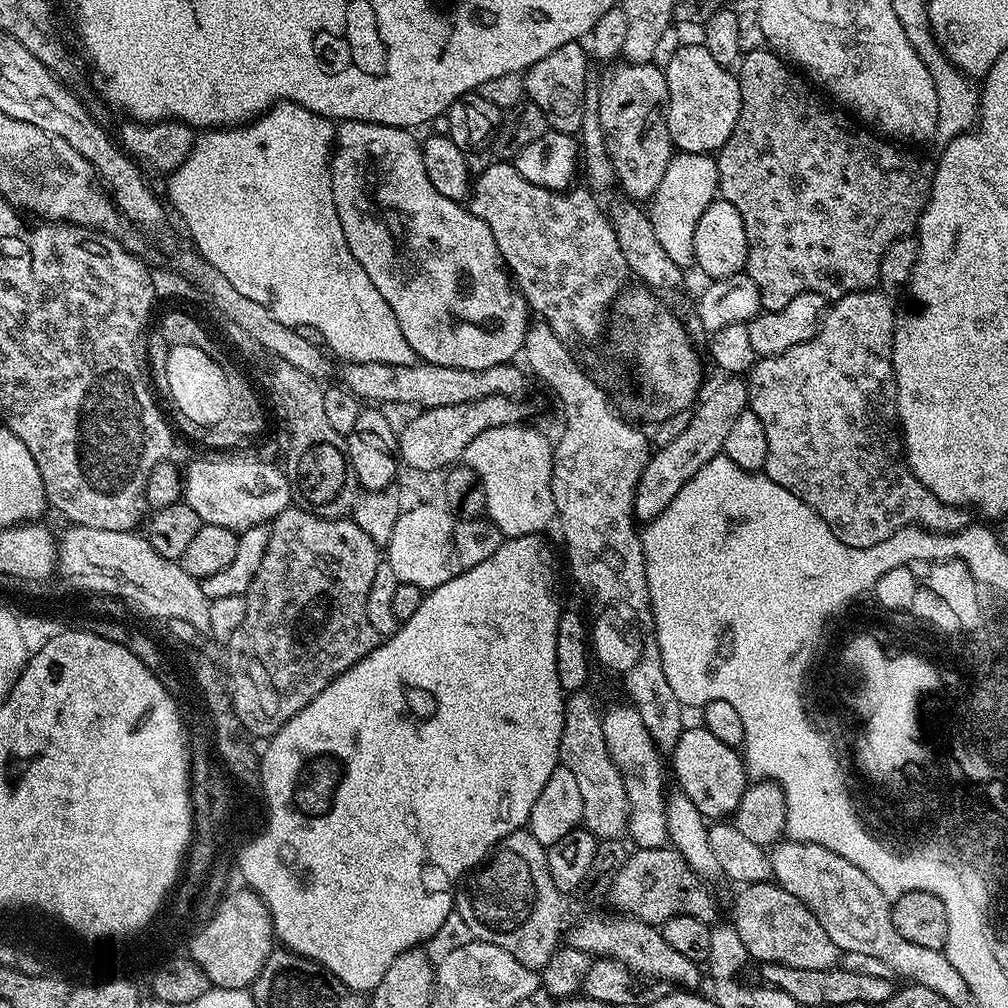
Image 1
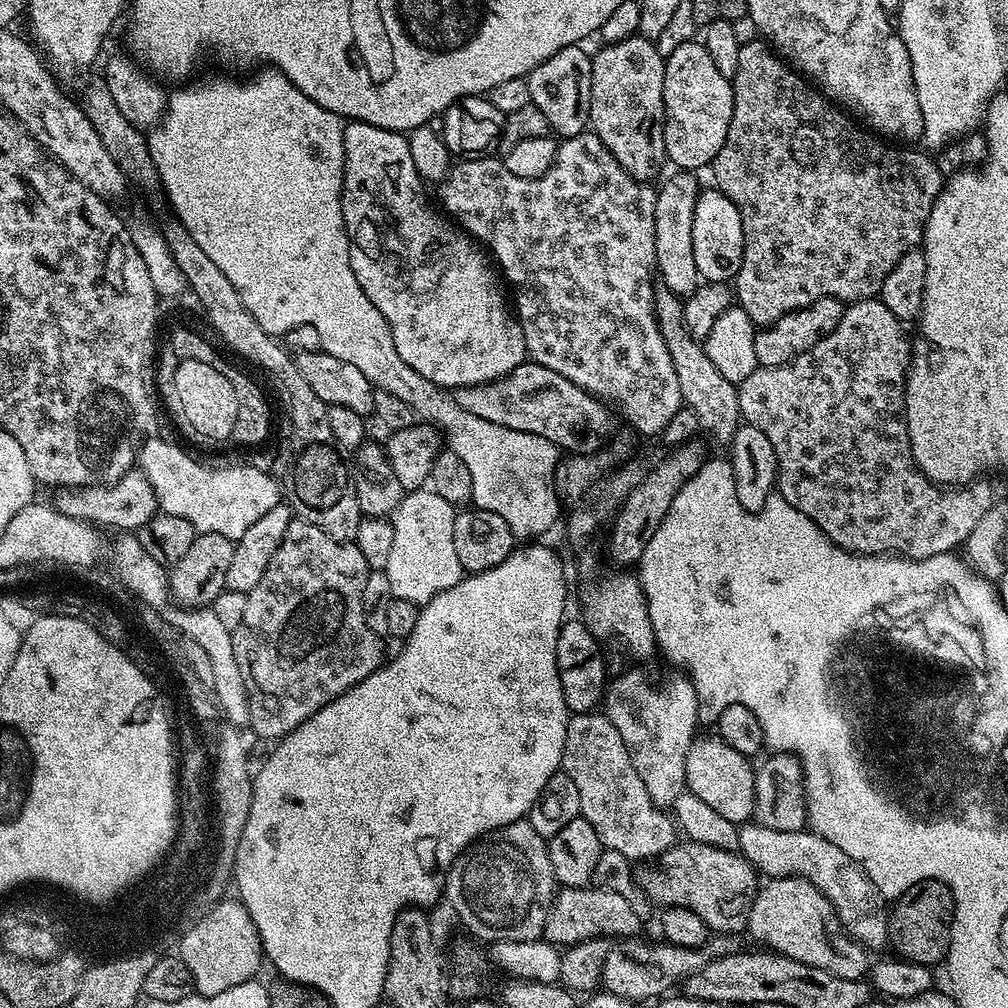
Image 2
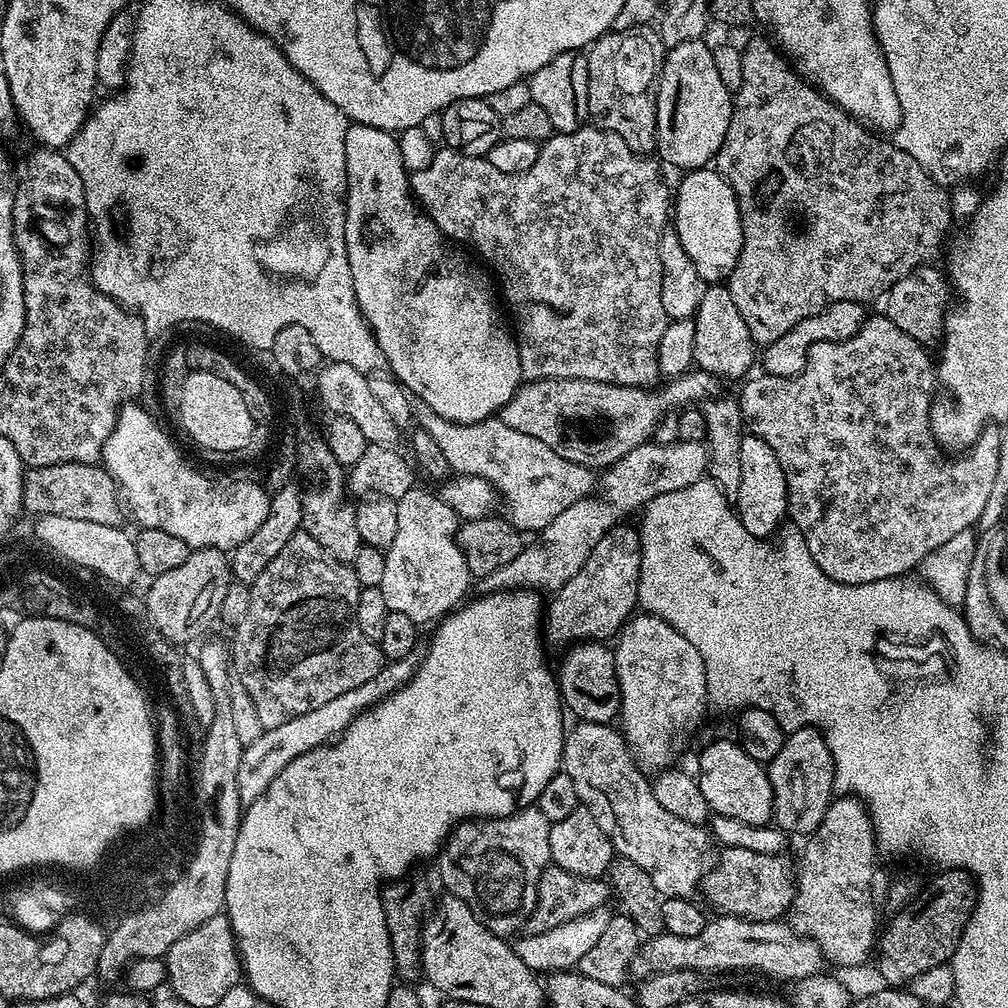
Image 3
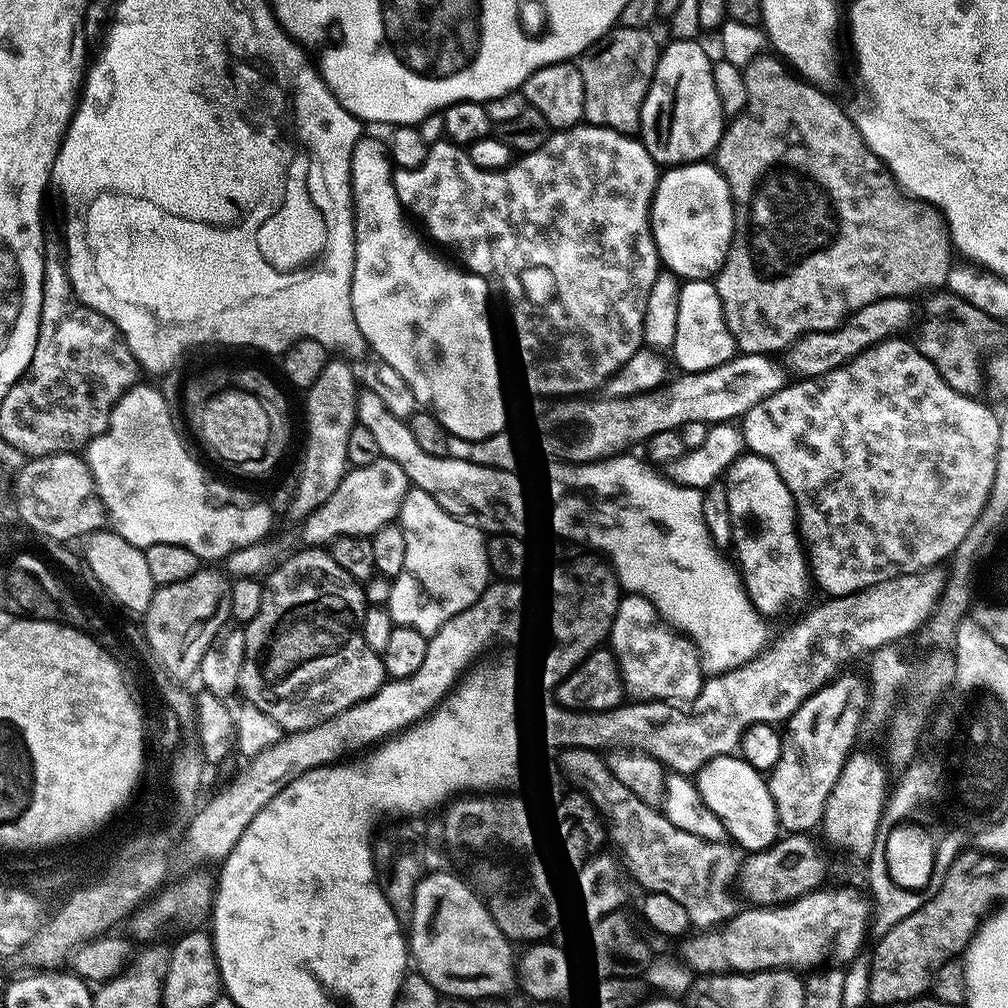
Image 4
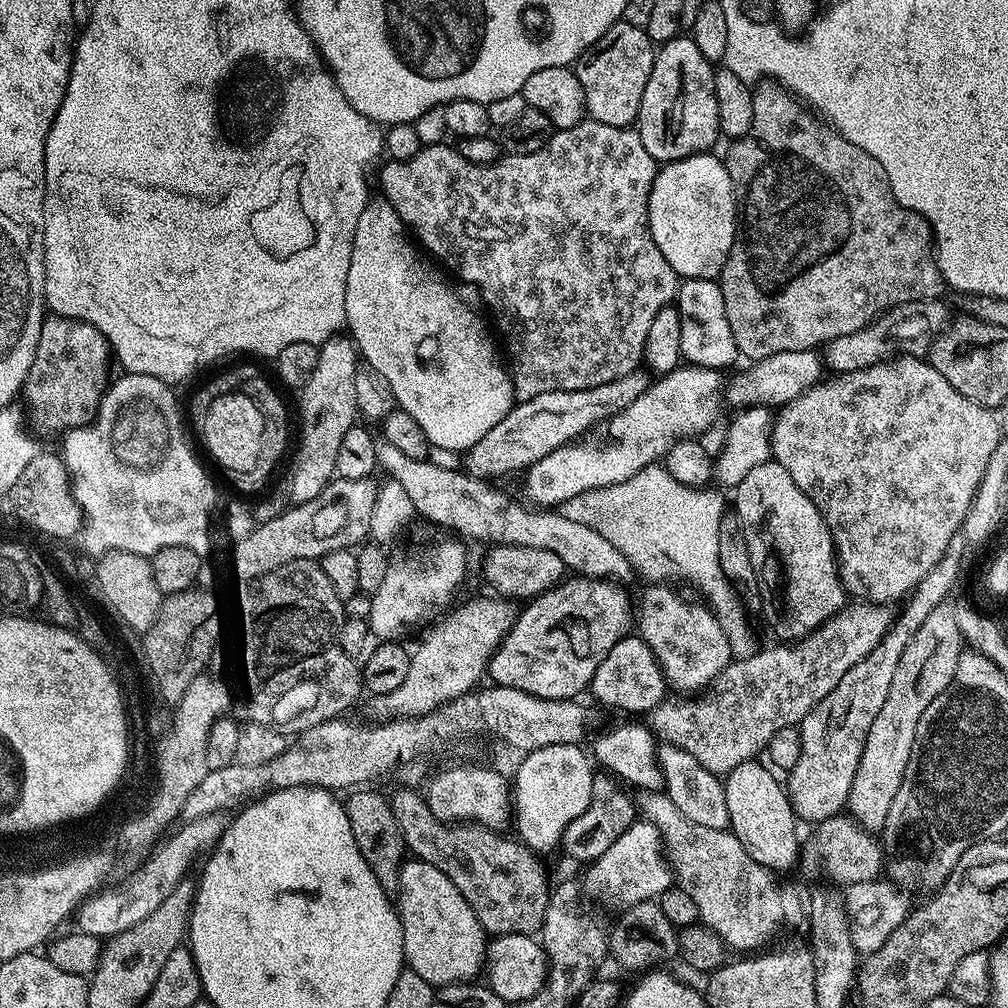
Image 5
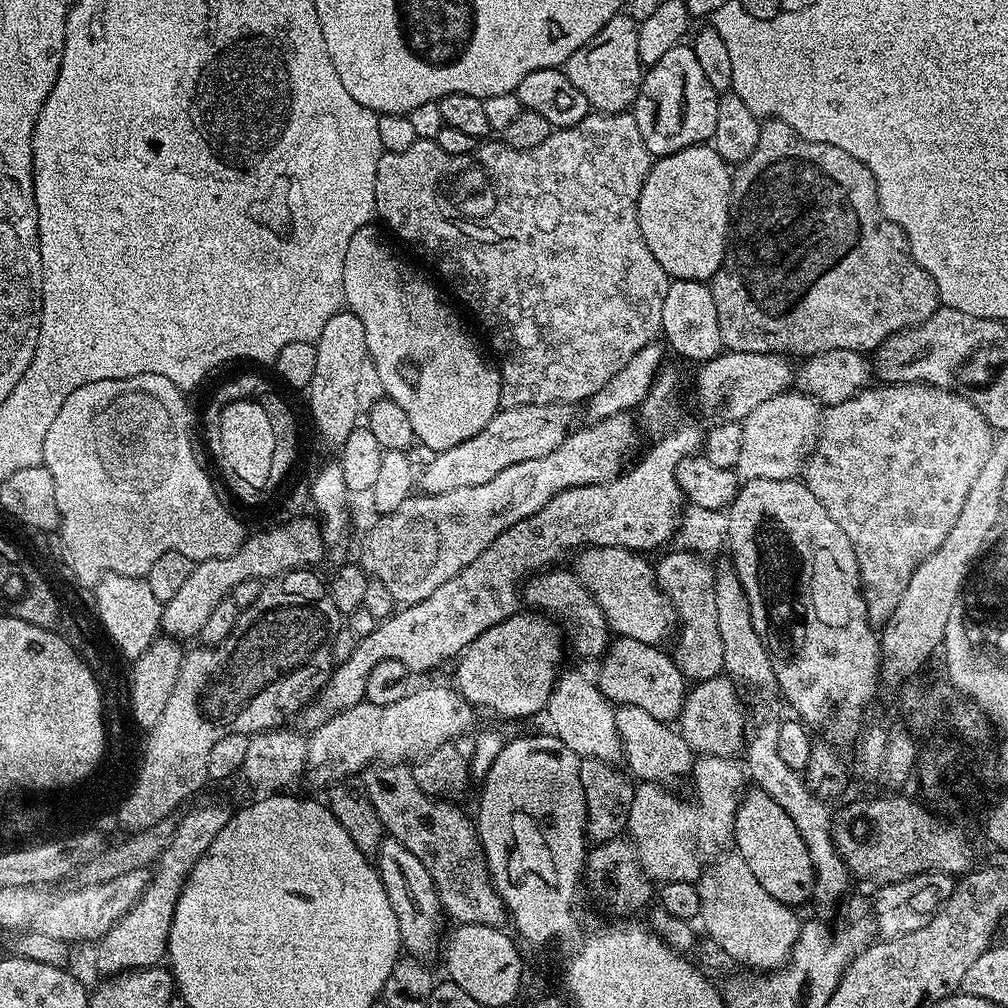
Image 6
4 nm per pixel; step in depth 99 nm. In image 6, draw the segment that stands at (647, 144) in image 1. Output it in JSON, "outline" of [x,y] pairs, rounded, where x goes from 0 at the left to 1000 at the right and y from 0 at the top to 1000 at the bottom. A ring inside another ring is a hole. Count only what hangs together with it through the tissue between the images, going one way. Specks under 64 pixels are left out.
{"outline":[[[612,14],[597,26],[595,33],[584,44],[577,45],[558,65],[558,70],[577,93],[581,93],[584,104],[592,112],[606,113],[622,111],[630,104],[635,83],[639,80],[640,64],[633,58],[632,21],[622,14]]]}

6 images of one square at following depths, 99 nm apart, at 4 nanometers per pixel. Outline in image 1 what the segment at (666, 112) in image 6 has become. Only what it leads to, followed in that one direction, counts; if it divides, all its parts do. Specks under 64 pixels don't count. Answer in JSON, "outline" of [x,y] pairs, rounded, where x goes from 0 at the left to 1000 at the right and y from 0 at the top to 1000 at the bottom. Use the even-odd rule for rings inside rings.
{"outline":[[[680,43],[663,67],[659,68],[663,86],[663,132],[671,151],[709,153],[724,137],[734,108],[734,81],[725,66],[718,66],[697,43]]]}

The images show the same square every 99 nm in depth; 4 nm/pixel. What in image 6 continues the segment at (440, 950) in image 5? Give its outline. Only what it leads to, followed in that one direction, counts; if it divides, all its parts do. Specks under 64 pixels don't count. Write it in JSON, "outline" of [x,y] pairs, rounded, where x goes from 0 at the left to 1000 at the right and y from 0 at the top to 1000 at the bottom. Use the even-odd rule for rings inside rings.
{"outline":[[[383,831],[378,835],[375,842],[375,864],[377,873],[385,883],[385,890],[389,895],[389,902],[393,905],[393,910],[397,916],[397,934],[399,940],[406,949],[422,950],[429,948],[438,937],[437,924],[440,921],[441,906],[437,900],[437,891],[433,884],[432,877],[425,869],[423,859],[404,839],[395,833]]]}

